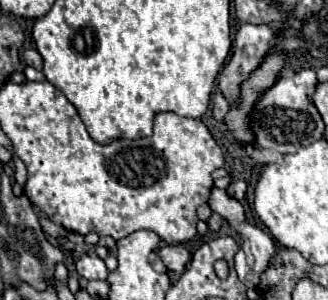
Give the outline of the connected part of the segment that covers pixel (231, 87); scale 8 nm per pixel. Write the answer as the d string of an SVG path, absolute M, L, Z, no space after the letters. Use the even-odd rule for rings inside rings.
M241 24L233 40L233 52L219 74L219 90L225 94L229 102L237 100L241 90L241 82L261 64L261 58L269 52L275 42L277 26L255 26Z

